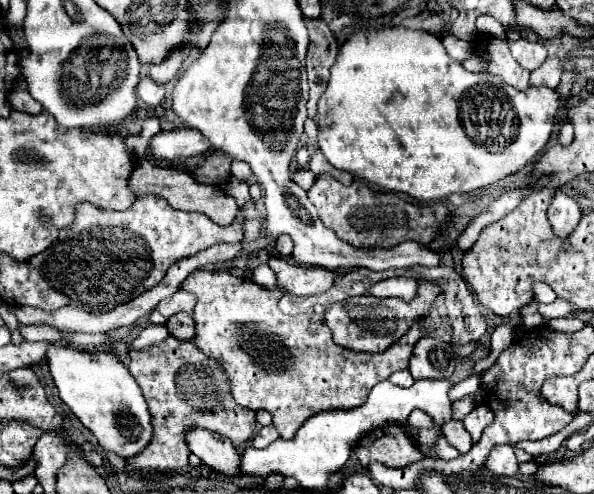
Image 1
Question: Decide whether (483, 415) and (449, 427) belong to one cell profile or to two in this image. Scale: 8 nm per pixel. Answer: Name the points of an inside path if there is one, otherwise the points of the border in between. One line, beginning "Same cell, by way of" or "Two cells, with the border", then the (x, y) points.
Two cells, with the border (462, 421), (464, 427), (466, 428), (466, 430), (468, 430), (469, 434), (471, 435), (473, 444)

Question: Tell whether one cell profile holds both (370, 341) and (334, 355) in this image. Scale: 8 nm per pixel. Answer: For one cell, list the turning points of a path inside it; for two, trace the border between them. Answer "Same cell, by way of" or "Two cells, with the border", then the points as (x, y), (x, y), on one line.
Two cells, with the border (322, 316), (328, 328), (332, 331), (336, 344), (351, 348), (352, 350), (375, 353), (387, 350), (404, 334), (407, 334), (412, 324), (420, 318)

